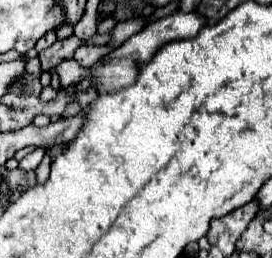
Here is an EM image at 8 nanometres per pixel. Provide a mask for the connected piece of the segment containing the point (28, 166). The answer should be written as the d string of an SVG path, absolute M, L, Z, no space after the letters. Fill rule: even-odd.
M35 148L31 154L27 154L27 156L19 162L19 168L21 168L21 170L35 170L35 168L41 164L43 156L45 156L45 150L43 150L43 148Z

